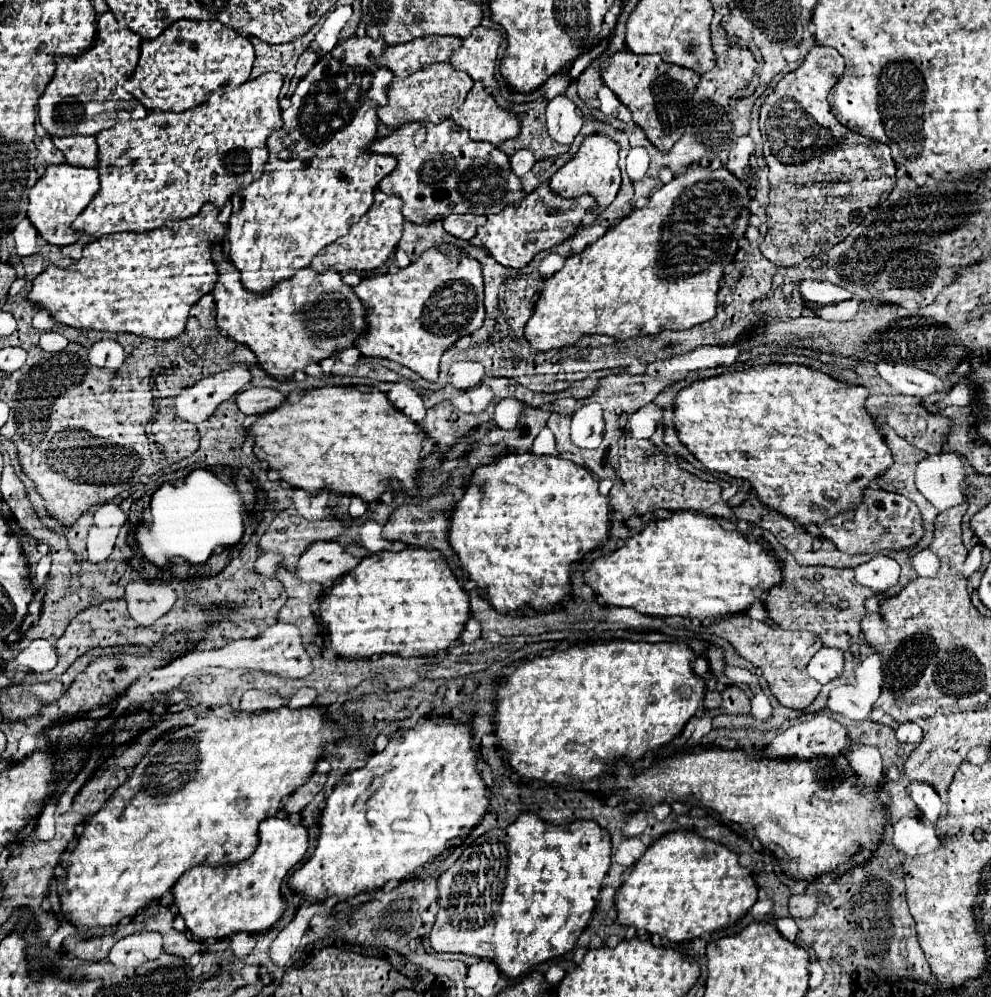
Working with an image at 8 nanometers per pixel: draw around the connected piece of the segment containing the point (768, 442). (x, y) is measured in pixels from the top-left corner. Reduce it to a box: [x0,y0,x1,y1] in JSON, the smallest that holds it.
[674,363,892,525]

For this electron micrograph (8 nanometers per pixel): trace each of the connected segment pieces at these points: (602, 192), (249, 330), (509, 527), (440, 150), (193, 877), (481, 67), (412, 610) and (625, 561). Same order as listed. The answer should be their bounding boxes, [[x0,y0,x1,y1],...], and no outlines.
[[550,133,620,213],[210,243,366,381],[448,453,608,613],[372,119,524,223],[172,817,308,939],[450,27,500,87],[320,547,468,659],[584,511,782,617]]

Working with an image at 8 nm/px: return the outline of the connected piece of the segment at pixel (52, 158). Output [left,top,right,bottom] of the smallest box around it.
[36,135,66,175]

